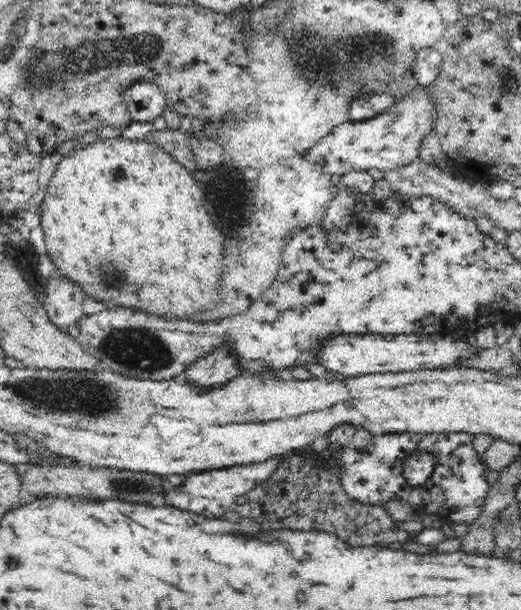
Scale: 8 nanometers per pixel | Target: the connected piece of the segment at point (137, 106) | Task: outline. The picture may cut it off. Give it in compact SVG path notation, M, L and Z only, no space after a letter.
M142 82L123 93L131 122L147 125L156 123L162 125L166 119L168 101L159 87Z

